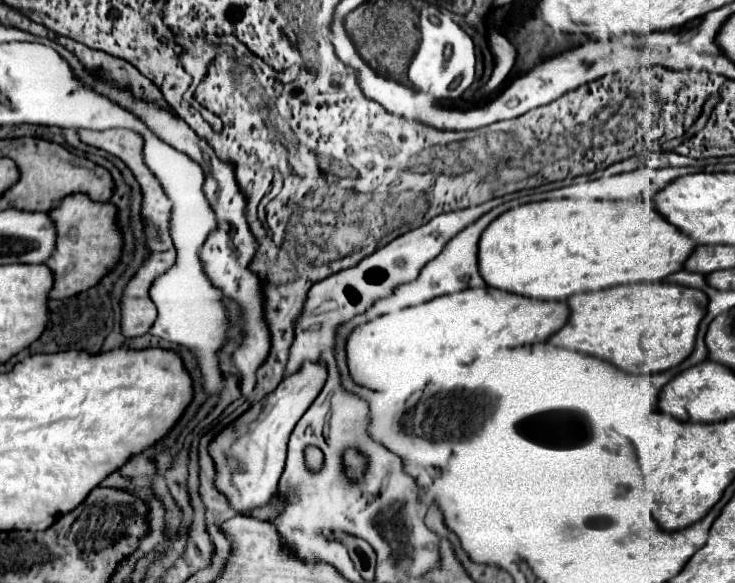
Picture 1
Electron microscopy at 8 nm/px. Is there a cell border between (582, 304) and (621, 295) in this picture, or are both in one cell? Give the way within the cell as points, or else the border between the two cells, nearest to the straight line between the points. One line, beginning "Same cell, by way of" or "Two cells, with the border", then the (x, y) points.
Same cell, by way of (601, 303)

